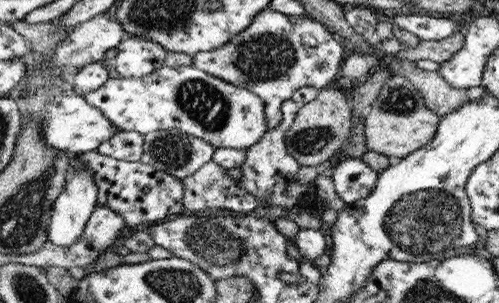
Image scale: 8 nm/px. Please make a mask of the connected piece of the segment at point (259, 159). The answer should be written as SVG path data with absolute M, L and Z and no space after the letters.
M293 100L285 101L285 103L282 104L281 112L284 114L282 116L282 123L278 124L278 126L274 127L271 131L268 131L257 144L245 151L246 160L241 167L243 177L237 182L240 183L240 186L244 186L244 190L247 193L254 195L257 201L259 201L262 196L270 194L268 201L270 206L282 206L288 210L298 207L300 200L286 195L286 187L288 187L290 183L296 182L296 177L301 166L292 155L289 155L285 143L286 134L290 130L290 126L294 123L299 108L300 105Z

